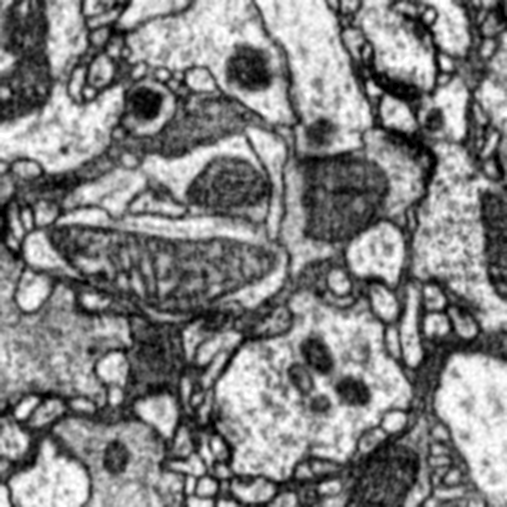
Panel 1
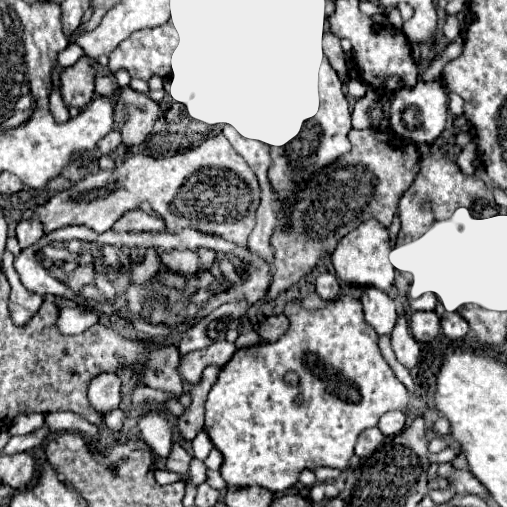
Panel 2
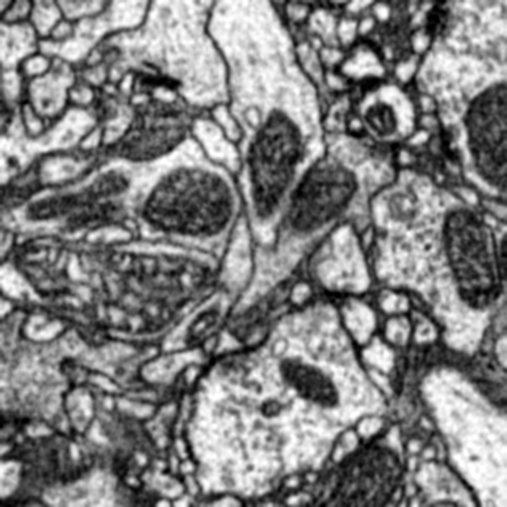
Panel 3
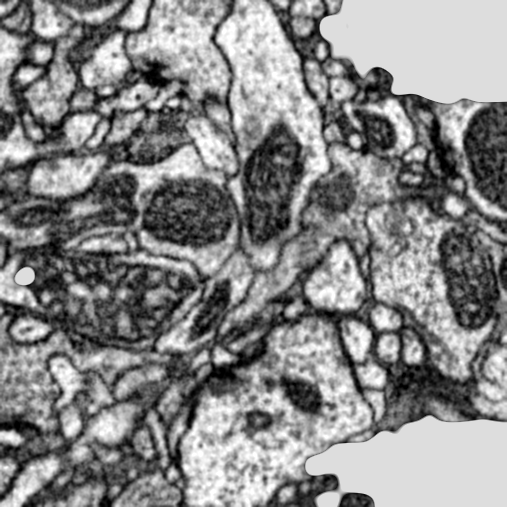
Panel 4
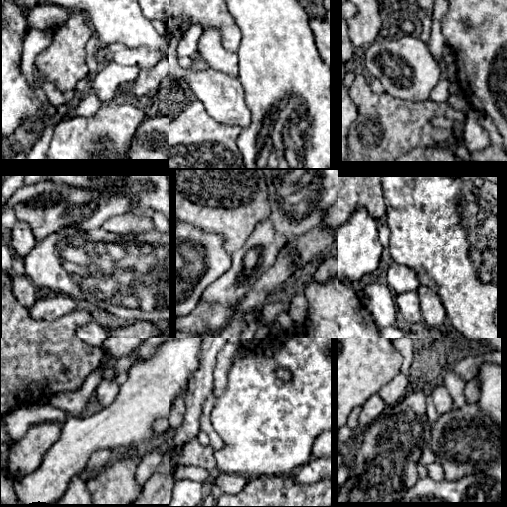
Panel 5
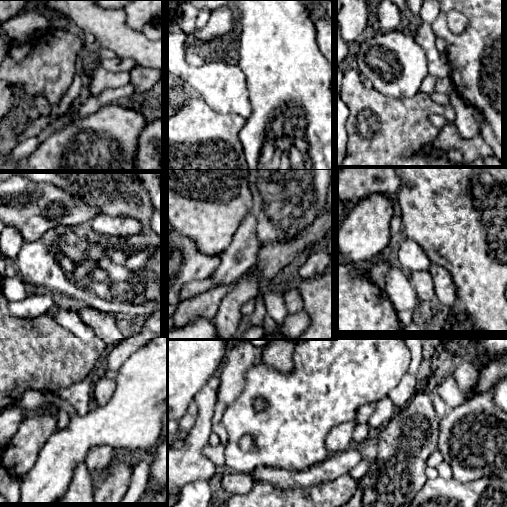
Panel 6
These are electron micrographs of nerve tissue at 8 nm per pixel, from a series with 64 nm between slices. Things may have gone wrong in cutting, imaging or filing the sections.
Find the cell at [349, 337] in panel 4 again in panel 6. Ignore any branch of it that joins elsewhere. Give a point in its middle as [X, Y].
[402, 294]

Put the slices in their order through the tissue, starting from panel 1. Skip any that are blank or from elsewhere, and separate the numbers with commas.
1, 2, 3, 4, 5, 6

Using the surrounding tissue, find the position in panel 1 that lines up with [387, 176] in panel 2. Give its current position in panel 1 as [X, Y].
[402, 176]

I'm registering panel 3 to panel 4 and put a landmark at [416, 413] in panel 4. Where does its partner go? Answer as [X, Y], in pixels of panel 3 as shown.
[423, 396]

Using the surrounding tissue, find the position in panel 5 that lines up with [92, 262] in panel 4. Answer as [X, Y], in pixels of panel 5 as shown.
[122, 238]

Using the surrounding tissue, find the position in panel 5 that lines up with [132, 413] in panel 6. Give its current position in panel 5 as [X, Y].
[131, 419]

